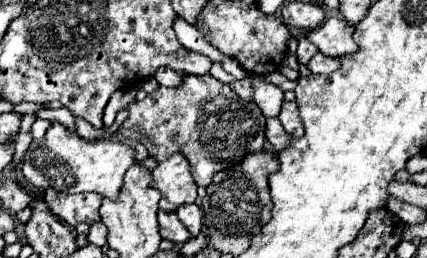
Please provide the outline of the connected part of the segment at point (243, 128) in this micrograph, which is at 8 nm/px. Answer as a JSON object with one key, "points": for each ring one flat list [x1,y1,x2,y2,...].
{"points":[[209,73,201,77,185,75,183,85,179,87,159,87,157,91,149,93,143,101,133,101,127,107,127,111,129,111,129,117,119,127,119,135,129,141,143,143,149,151,149,157,157,161,165,161,173,153,183,153,191,163,193,179,199,187,209,187,215,173,241,163,249,153,263,151,263,145,265,145,265,117,259,111,259,107,255,103,243,101,237,93,231,91,227,83,213,79]]}

